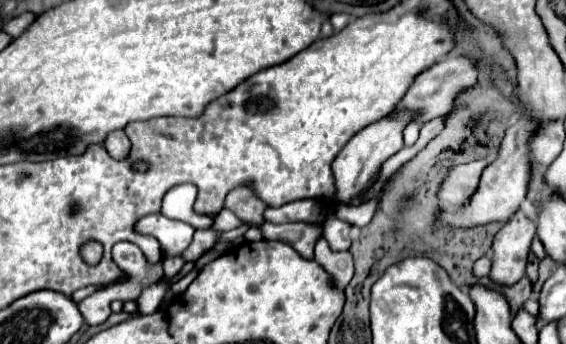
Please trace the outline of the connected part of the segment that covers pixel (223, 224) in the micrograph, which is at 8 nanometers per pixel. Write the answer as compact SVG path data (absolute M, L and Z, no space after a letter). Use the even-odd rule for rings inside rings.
M222 209L220 213L218 213L218 217L215 218L210 229L214 229L223 233L237 227L242 227L242 225L250 225L250 223L242 221L242 219L240 219L240 217L236 217L232 211L228 211L228 209ZM218 221L220 221L220 223L218 223Z

